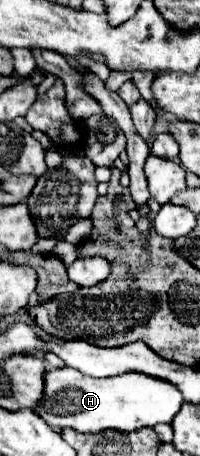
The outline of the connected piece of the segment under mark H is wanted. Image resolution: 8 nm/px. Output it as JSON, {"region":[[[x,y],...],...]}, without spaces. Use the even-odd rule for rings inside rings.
{"region":[[[59,368],[53,370],[47,380],[45,380],[45,394],[43,400],[39,402],[39,408],[35,410],[35,414],[39,414],[53,430],[59,428],[75,428],[79,432],[105,432],[105,430],[117,430],[117,432],[135,432],[139,428],[145,426],[155,426],[159,422],[169,424],[173,420],[173,416],[179,412],[181,404],[183,404],[183,396],[177,390],[177,386],[173,386],[167,380],[143,374],[143,372],[125,372],[125,374],[117,374],[111,378],[91,378],[91,376],[83,376],[79,370],[75,368]]]}

